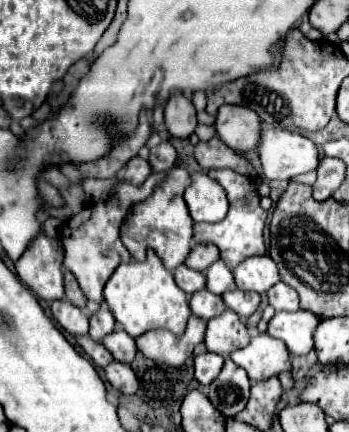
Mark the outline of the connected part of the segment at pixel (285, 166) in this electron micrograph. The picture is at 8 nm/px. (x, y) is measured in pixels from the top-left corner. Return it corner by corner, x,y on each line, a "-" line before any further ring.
261,129
259,161
265,179
289,181
295,175
317,169
319,151
311,139
297,131

